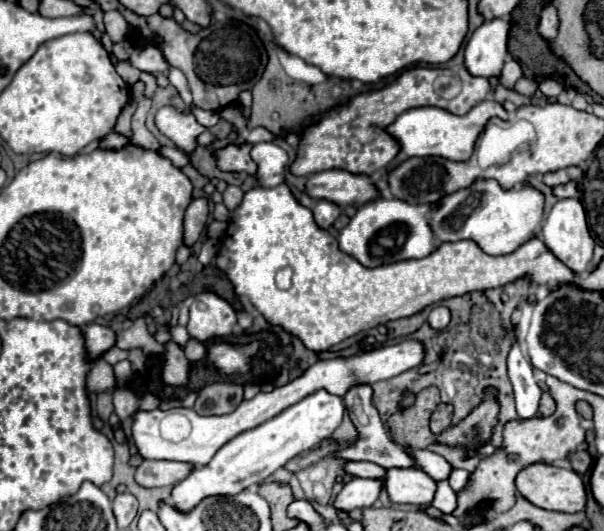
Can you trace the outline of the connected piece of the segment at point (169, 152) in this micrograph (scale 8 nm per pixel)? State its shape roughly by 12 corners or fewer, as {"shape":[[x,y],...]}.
{"shape":[[164,146],[159,152],[180,169],[190,163],[175,147]]}

